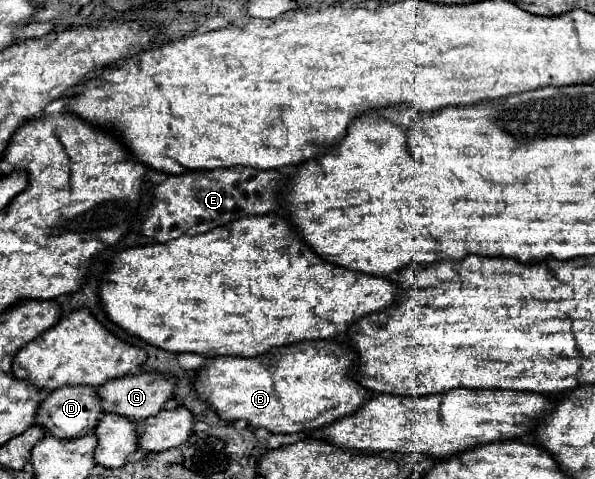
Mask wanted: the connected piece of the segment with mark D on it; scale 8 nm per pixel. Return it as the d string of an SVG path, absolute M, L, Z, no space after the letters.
M62 386L58 390L48 392L44 402L40 402L36 412L36 424L44 426L44 430L56 438L80 438L96 428L98 416L102 416L102 410L100 410L100 398L96 396L96 388Z

